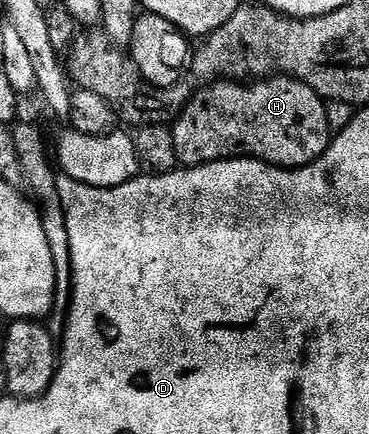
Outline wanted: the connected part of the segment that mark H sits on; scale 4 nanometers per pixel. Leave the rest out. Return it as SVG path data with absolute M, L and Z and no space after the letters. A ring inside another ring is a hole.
M277 76L256 80L251 84L240 80L221 80L197 89L172 126L172 135L178 163L184 168L237 158L251 158L281 168L299 168L318 161L328 151L334 131L326 116L326 103L318 96L318 92L314 92L314 88L302 84L297 78Z

